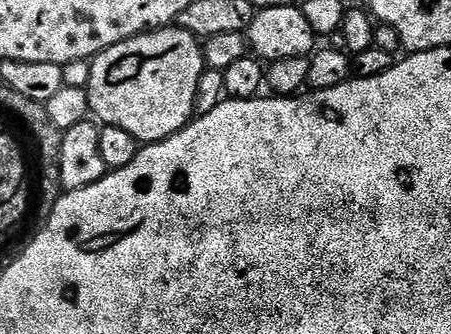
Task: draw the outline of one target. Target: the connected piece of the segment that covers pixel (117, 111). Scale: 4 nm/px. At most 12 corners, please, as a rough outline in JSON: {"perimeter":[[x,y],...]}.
{"perimeter":[[176,25],[92,59],[92,117],[162,142],[189,125],[202,43]]}

